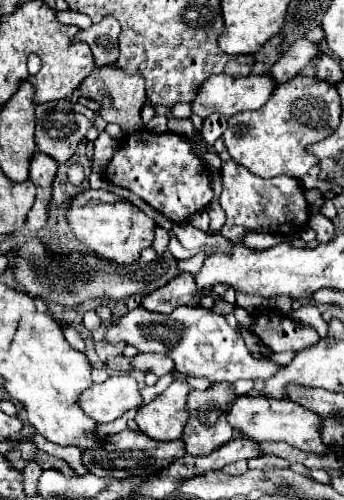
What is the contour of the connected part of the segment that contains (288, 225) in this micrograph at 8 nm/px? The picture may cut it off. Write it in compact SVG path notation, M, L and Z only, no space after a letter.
M227 160L221 164L223 176L223 192L221 192L221 206L227 212L227 222L219 230L233 244L241 244L249 232L271 232L281 236L295 236L301 234L309 224L309 202L305 200L305 190L297 178L291 176L277 176L277 178L259 178L251 174L245 166L237 164L235 160Z

